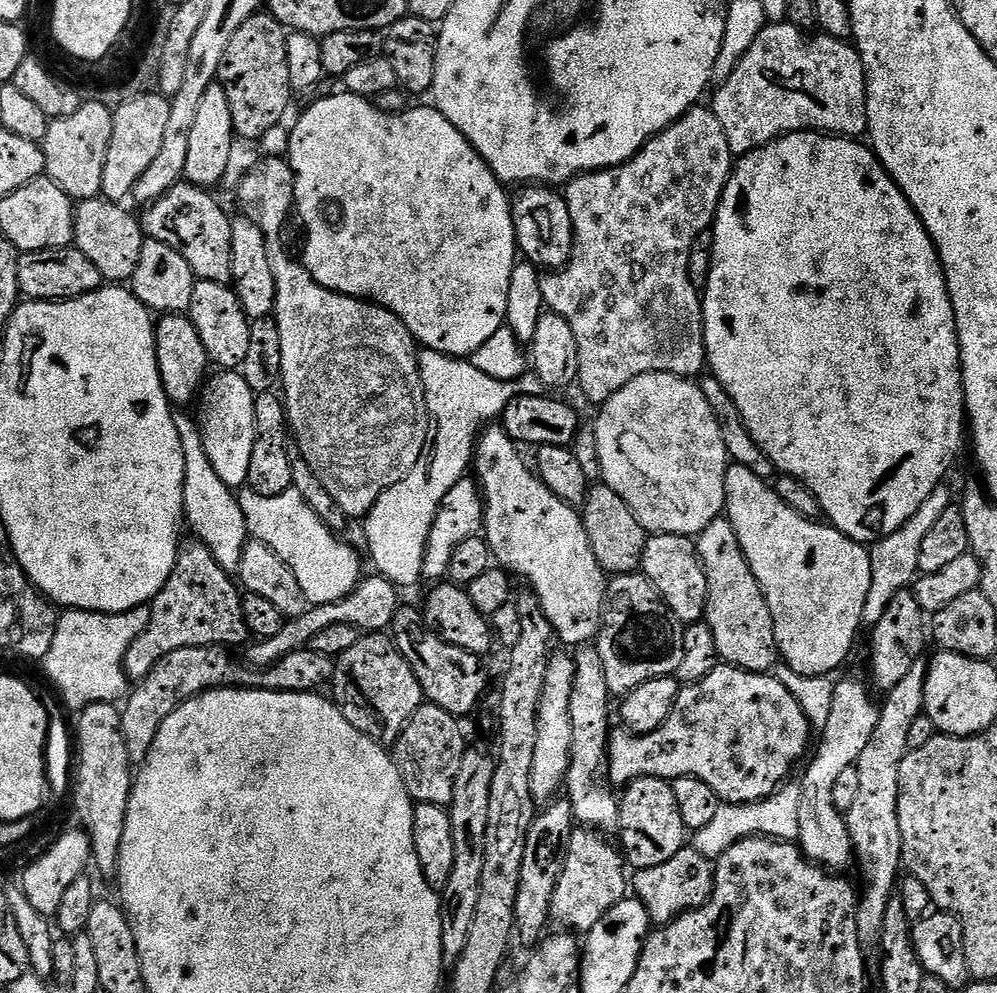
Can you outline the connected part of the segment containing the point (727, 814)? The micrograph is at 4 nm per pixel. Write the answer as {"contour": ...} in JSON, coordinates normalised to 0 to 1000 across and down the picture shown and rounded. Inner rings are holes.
{"contour":[[[787,789],[775,802],[769,802],[767,806],[755,810],[726,810],[709,832],[704,832],[704,836],[693,839],[693,853],[699,854],[705,862],[717,864],[723,862],[733,850],[747,846],[749,842],[773,842],[775,846],[801,847],[800,815],[804,812],[804,800],[802,790],[794,789]]]}

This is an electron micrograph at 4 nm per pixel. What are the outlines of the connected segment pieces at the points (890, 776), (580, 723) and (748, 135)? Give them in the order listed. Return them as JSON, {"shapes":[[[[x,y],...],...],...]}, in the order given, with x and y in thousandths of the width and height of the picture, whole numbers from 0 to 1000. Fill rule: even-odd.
{"shapes":[[[[924,663],[913,671],[901,691],[894,693],[886,702],[881,719],[881,731],[869,747],[869,755],[861,763],[858,773],[861,775],[863,792],[857,812],[849,820],[858,873],[863,873],[863,886],[867,889],[867,898],[862,899],[859,915],[859,932],[863,954],[879,957],[885,945],[885,927],[889,921],[889,912],[894,908],[905,882],[905,836],[901,832],[901,796],[903,795],[903,768],[913,756],[913,727],[927,716],[927,696],[931,682],[930,664]]],[[[597,651],[579,652],[576,664],[578,667],[576,699],[572,699],[574,766],[568,787],[568,805],[574,812],[575,823],[585,833],[603,840],[618,840],[622,837],[622,808],[619,799],[613,798],[615,795],[608,784],[612,740],[612,732],[610,733],[612,698],[608,691],[608,675],[604,675],[604,663]]],[[[789,22],[767,26],[764,34],[756,38],[756,46],[752,46],[740,66],[736,66],[732,79],[721,82],[719,89],[722,90],[712,102],[712,108],[720,123],[724,123],[728,143],[732,143],[732,151],[738,159],[793,133],[829,133],[863,139],[871,131],[871,88],[863,53],[852,41],[811,34]]]]}

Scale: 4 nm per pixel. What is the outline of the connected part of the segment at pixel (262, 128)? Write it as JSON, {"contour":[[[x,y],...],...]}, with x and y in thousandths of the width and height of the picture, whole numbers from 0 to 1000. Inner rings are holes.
{"contour":[[[262,10],[243,22],[243,30],[235,34],[227,58],[223,58],[219,84],[227,91],[235,131],[242,141],[260,142],[262,137],[283,124],[293,105],[295,94],[287,58],[288,41],[285,25],[279,23],[272,12]]]}

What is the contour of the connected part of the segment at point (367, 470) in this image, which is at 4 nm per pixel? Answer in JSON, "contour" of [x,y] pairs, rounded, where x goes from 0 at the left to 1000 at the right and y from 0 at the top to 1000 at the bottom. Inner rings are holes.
{"contour":[[[278,257],[273,263],[273,275],[277,285],[277,313],[275,321],[279,328],[279,336],[283,340],[283,402],[285,413],[289,417],[289,430],[295,443],[302,451],[303,461],[319,477],[323,489],[331,493],[335,506],[345,515],[346,521],[368,521],[370,514],[377,509],[379,502],[391,493],[391,489],[399,489],[419,469],[421,458],[427,454],[431,446],[431,416],[427,409],[425,390],[421,380],[421,354],[417,341],[411,336],[411,332],[391,312],[387,312],[381,306],[375,306],[368,302],[359,302],[356,298],[344,298],[338,294],[332,294],[322,288],[319,283],[309,275],[300,261],[288,262],[285,258]]]}

